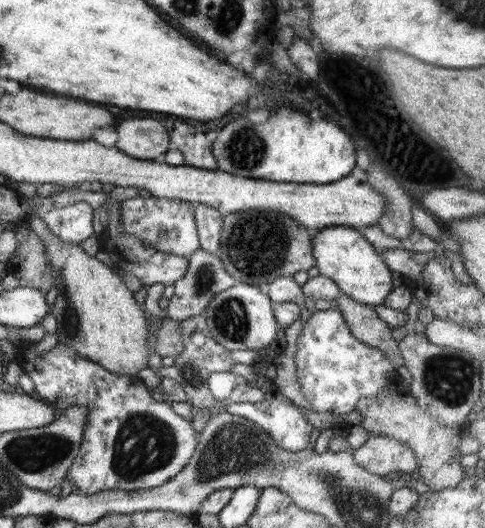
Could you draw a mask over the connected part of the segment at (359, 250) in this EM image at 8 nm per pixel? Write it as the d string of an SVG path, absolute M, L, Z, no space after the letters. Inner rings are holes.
M333 226L319 229L312 241L313 258L319 274L330 278L341 290L341 294L363 305L383 306L384 300L394 290L392 270L387 266L375 247L357 229Z

